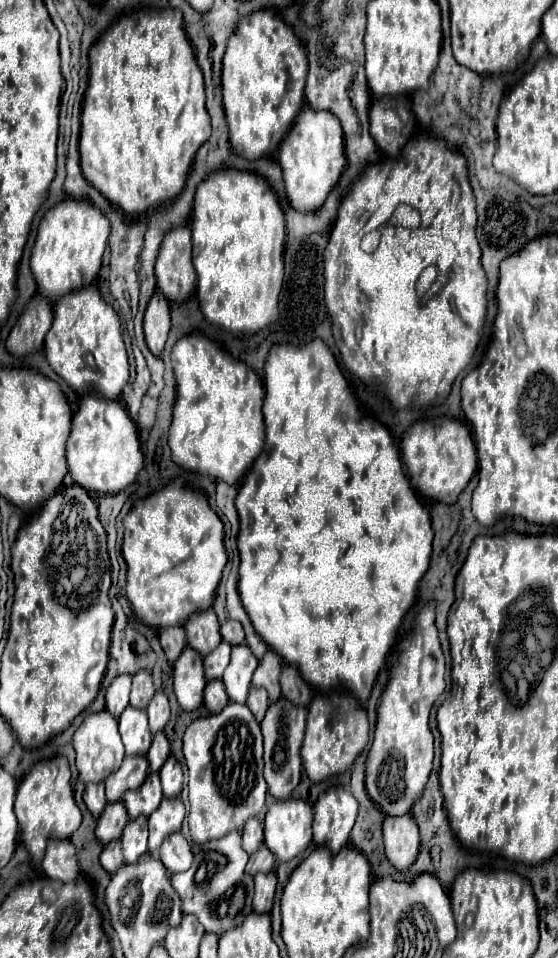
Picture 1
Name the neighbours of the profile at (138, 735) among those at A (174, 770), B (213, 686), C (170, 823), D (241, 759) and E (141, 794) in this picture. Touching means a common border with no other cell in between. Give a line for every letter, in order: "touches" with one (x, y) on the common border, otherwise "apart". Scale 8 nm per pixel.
A: apart
B: apart
C: apart
D: apart
E: apart

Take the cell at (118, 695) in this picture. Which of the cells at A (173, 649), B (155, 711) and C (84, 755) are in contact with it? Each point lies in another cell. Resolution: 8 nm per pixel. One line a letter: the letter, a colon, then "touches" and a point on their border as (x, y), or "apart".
A: apart
B: apart
C: touches (111, 713)

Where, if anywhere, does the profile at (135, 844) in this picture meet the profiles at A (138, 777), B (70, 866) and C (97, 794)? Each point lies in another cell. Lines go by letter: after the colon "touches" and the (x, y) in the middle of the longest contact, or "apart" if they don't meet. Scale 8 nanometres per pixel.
A: apart
B: apart
C: apart

